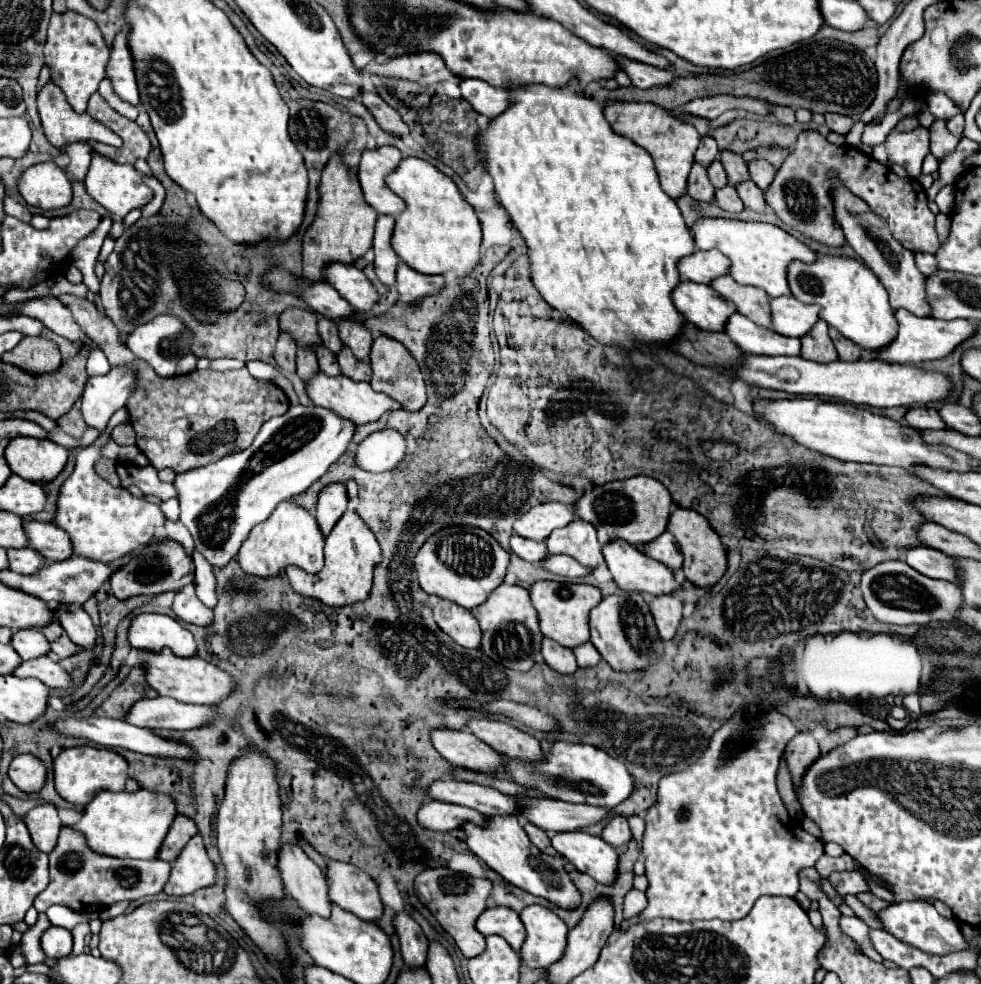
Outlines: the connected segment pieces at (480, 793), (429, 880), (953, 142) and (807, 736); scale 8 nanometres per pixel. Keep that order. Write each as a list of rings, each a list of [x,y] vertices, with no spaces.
[[[437,779],[427,787],[425,793],[435,801],[465,805],[483,815],[517,815],[517,803],[511,799],[511,795],[503,795],[497,789],[483,787],[477,783]]]
[[[433,867],[415,877],[415,893],[425,903],[443,929],[455,939],[461,953],[471,959],[485,951],[485,937],[475,929],[477,917],[487,909],[487,899],[491,895],[493,883],[487,877],[471,877],[465,873],[457,873],[451,867]]]
[[[937,119],[937,121],[929,127],[929,131],[931,131],[931,153],[933,153],[937,159],[941,159],[943,155],[951,153],[951,151],[957,147],[957,143],[959,143],[959,139],[949,133],[947,121],[949,121],[949,119]]]
[[[799,731],[785,747],[785,757],[789,763],[789,771],[793,783],[799,783],[805,769],[819,757],[819,745],[809,731]]]

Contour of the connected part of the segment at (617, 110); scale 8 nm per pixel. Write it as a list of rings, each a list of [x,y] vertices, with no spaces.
[[[607,101],[605,117],[617,133],[629,137],[631,141],[635,141],[637,145],[651,153],[655,169],[661,179],[661,187],[669,197],[677,199],[679,195],[685,193],[685,183],[693,163],[693,155],[695,149],[699,147],[699,133],[691,123],[669,113],[661,105],[639,101]]]

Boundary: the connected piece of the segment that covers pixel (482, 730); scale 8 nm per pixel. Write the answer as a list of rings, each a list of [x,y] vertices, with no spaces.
[[[471,717],[467,723],[467,729],[475,733],[475,737],[485,741],[489,747],[509,757],[519,757],[519,759],[529,759],[529,761],[543,757],[539,741],[511,727],[509,723],[495,721],[489,717]]]

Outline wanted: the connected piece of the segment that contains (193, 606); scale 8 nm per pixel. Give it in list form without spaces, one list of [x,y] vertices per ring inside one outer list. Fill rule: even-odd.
[[[183,591],[175,593],[175,601],[173,601],[171,609],[179,619],[183,619],[187,623],[195,623],[195,625],[209,625],[211,617],[213,617],[209,607],[205,607],[195,595],[189,597]]]

